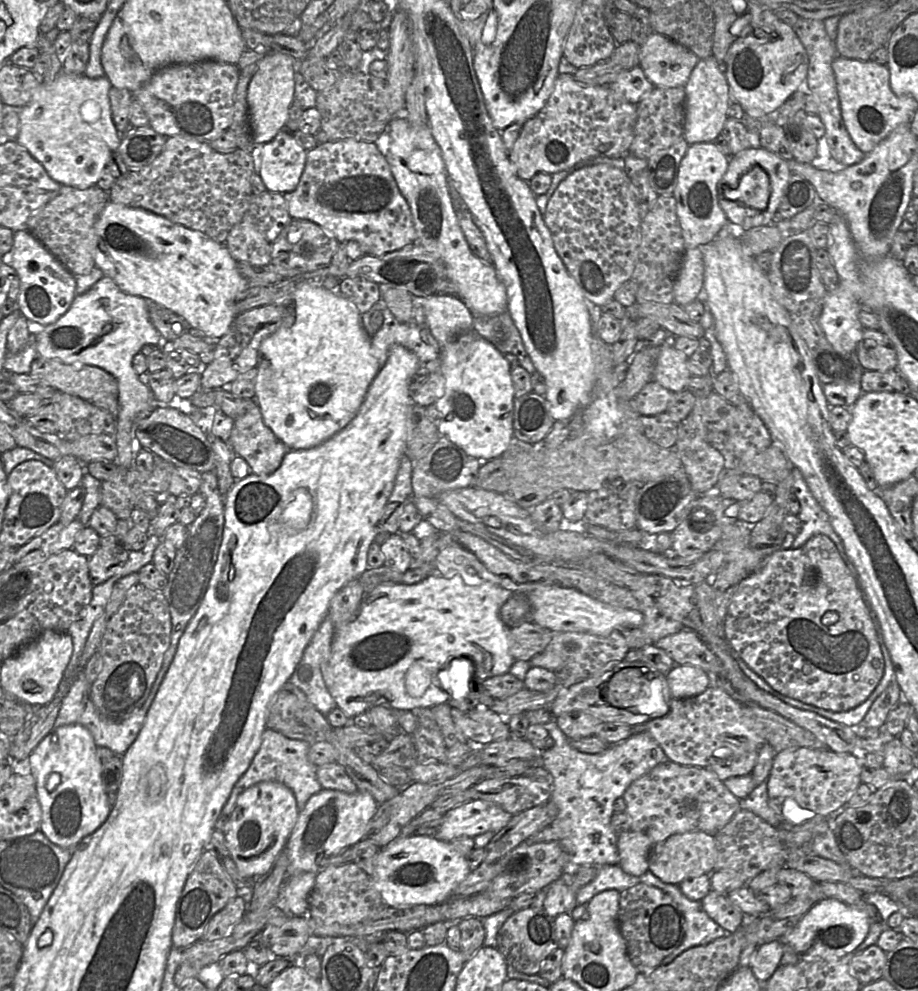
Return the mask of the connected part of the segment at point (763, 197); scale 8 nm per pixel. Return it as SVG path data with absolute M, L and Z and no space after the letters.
M755 166L741 176L737 185L724 185L724 196L750 208L764 210L770 197L769 176L763 168Z

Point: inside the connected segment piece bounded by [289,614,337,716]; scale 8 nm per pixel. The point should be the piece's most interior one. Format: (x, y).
(308, 677)

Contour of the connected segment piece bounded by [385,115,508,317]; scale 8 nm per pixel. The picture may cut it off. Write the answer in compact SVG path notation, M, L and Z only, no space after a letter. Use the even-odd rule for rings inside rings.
M399 115L391 119L387 133L390 144L385 157L410 207L417 243L444 263L455 284L456 295L473 315L488 317L508 312L506 289L495 267L476 257L465 239L450 197L449 178L442 152L429 125L414 126L404 115Z

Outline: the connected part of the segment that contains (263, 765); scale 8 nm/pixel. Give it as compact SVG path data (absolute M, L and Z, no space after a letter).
M267 727L259 750L248 769L233 786L221 814L230 816L235 809L239 795L249 787L264 781L275 781L287 786L295 795L299 811L303 810L308 800L323 789L317 778L317 766L309 760L310 745L307 741L288 738Z

